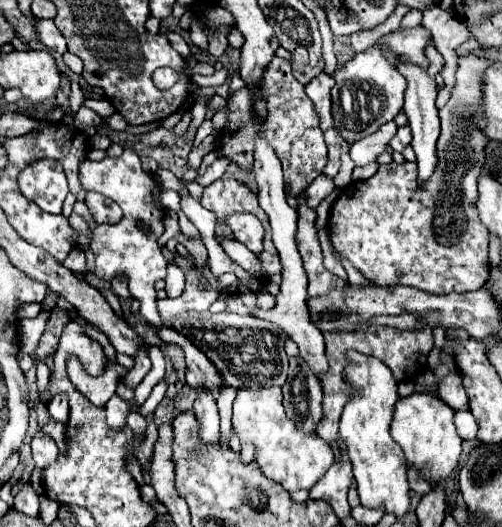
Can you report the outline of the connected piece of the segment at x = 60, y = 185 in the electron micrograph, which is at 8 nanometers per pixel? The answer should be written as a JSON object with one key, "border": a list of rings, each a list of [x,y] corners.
{"border":[[[53,159],[35,161],[19,173],[17,181],[21,193],[37,207],[49,213],[61,213],[65,195],[69,193],[61,163]]]}

